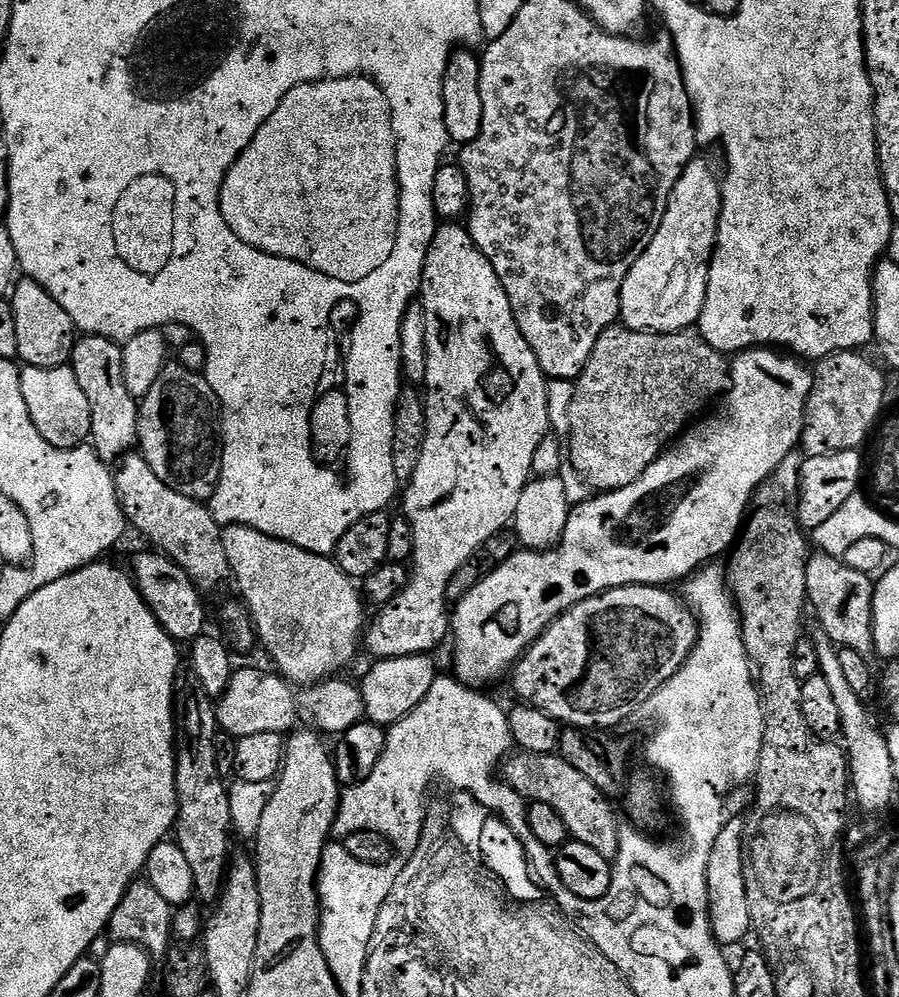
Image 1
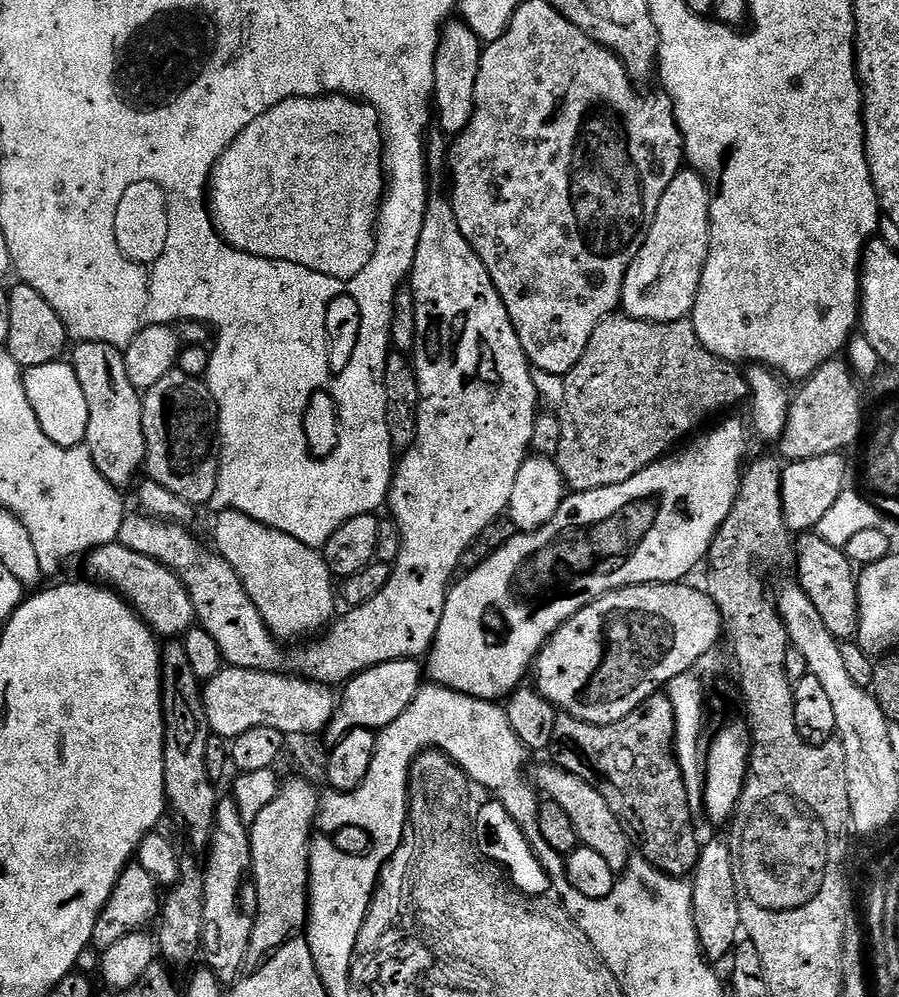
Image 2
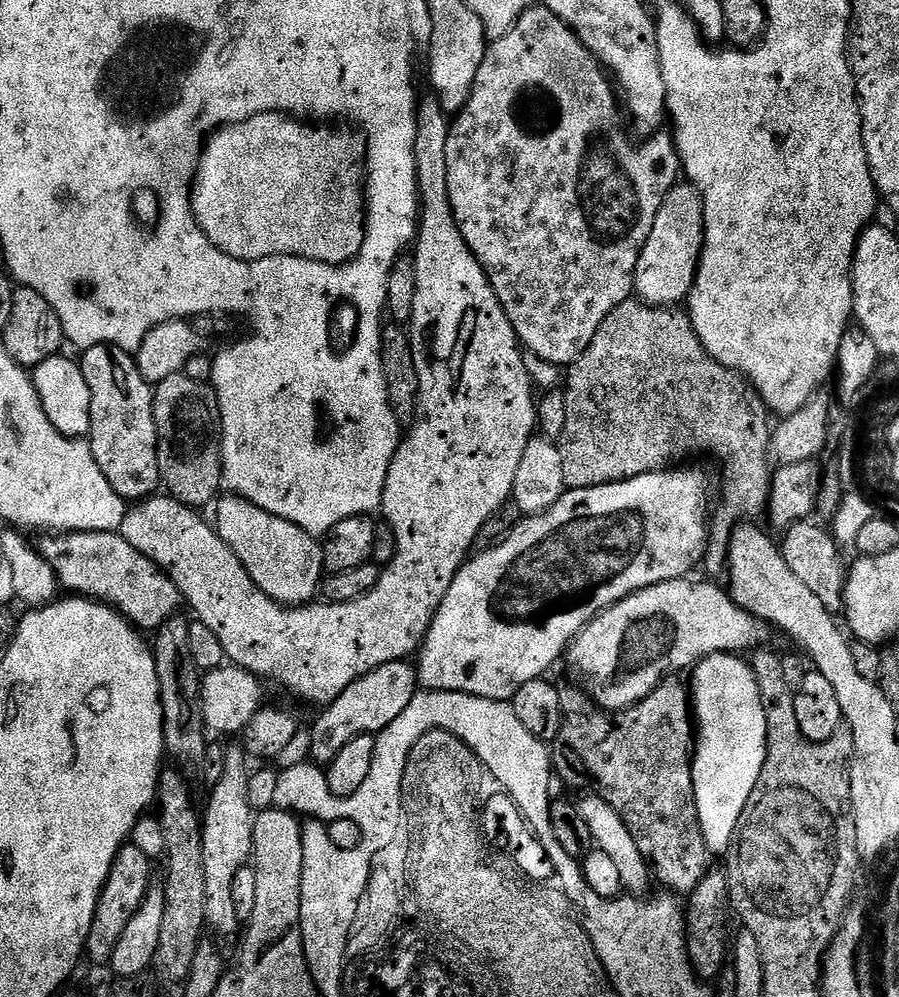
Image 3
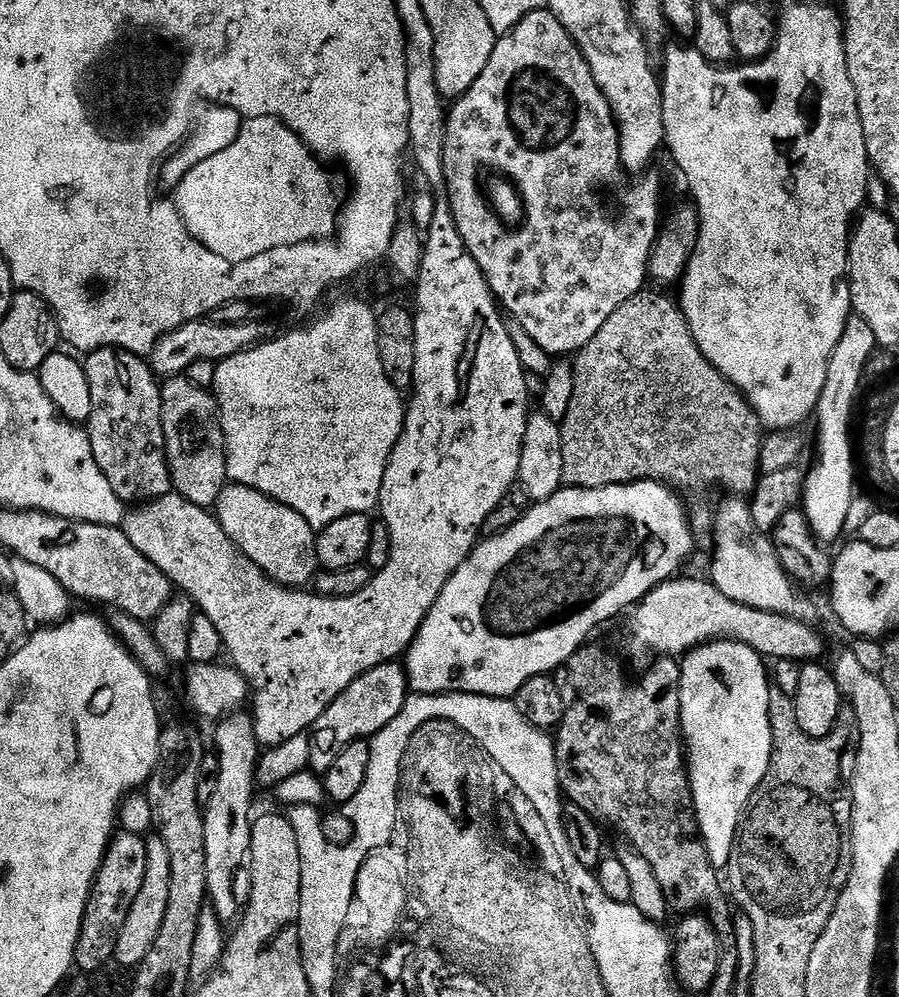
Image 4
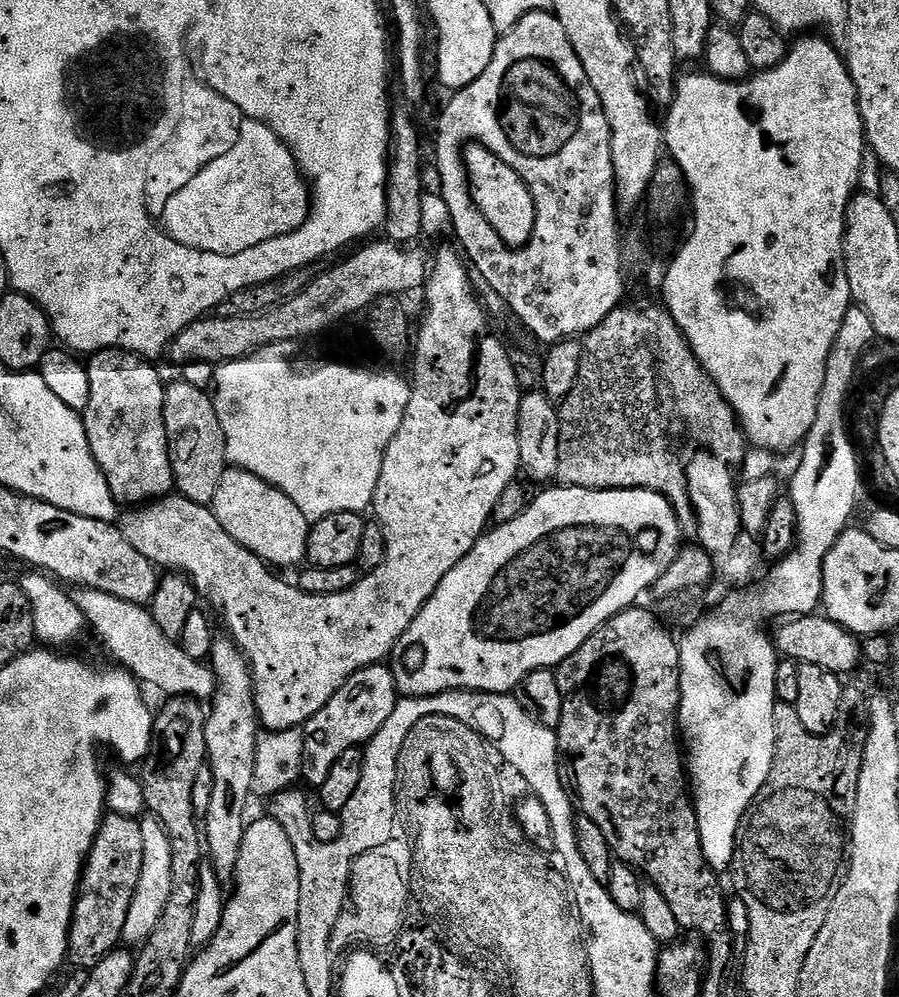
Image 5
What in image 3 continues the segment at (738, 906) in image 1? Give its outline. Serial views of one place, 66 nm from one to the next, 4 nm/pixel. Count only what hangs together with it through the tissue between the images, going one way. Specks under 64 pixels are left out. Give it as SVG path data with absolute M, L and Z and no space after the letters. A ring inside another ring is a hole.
M709 870L686 904L688 962L701 981L715 981L726 967L726 957L730 952L730 932L728 936L728 928L724 923L728 916L730 917L730 881L723 871Z

